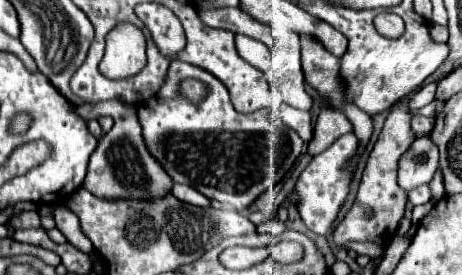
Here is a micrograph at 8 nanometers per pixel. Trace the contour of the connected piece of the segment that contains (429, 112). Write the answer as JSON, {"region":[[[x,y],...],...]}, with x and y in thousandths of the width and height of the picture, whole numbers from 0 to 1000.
{"region":[[[939,364],[931,378],[918,385],[916,393],[907,400],[887,400],[890,415],[896,418],[916,418],[916,422],[926,422],[926,425],[944,425],[948,411],[952,411],[959,393],[961,393],[963,371],[961,367],[950,367],[950,364]]]}

